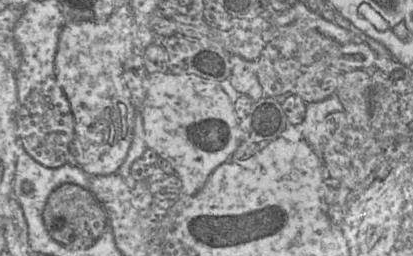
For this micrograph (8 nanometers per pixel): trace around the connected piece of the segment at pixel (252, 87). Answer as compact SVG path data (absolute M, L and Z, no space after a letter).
M232 55L231 69L229 81L237 92L249 96L254 102L265 96L257 76L257 60L248 61Z

